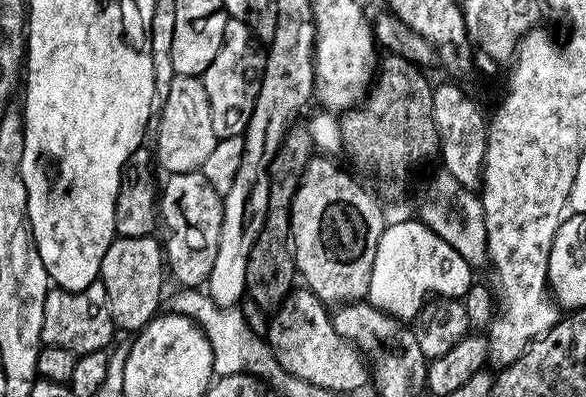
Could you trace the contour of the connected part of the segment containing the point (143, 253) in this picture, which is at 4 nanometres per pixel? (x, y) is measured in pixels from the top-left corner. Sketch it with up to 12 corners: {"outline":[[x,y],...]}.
{"outline":[[155,236],[106,247],[99,281],[117,330],[161,308],[166,258]]}

